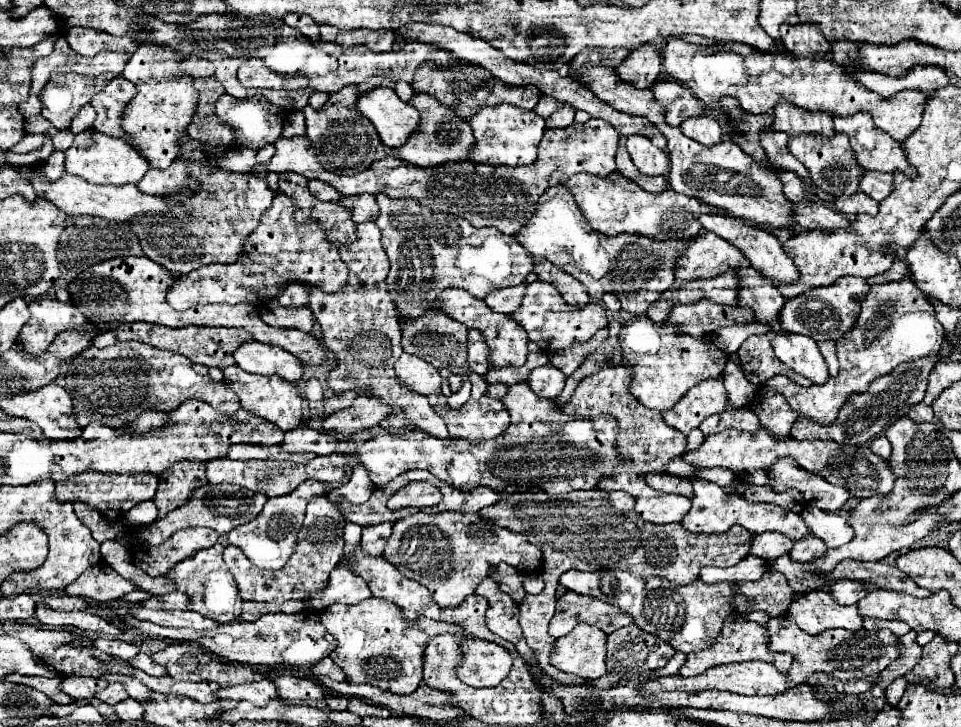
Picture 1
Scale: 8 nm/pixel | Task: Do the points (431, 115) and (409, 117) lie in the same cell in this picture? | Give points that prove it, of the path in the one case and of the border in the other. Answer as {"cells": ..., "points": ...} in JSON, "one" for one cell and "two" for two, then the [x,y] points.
{"cells":"two","points":[[392,150],[405,145],[405,142],[408,142],[409,138],[419,130],[420,112],[415,108],[415,105],[409,104],[409,102]]}

